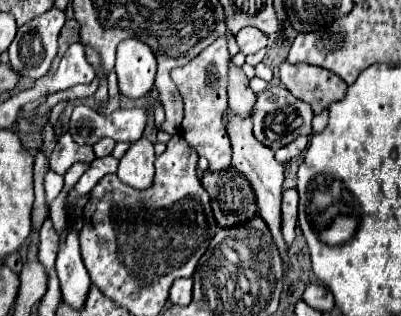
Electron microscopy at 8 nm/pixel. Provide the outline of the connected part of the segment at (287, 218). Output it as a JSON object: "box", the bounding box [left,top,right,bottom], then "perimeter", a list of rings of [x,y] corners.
{"box":[281,189,297,245],"perimeter":[[[289,189],[283,191],[283,203],[281,203],[281,231],[287,245],[295,239],[295,227],[297,227],[297,191]]]}

